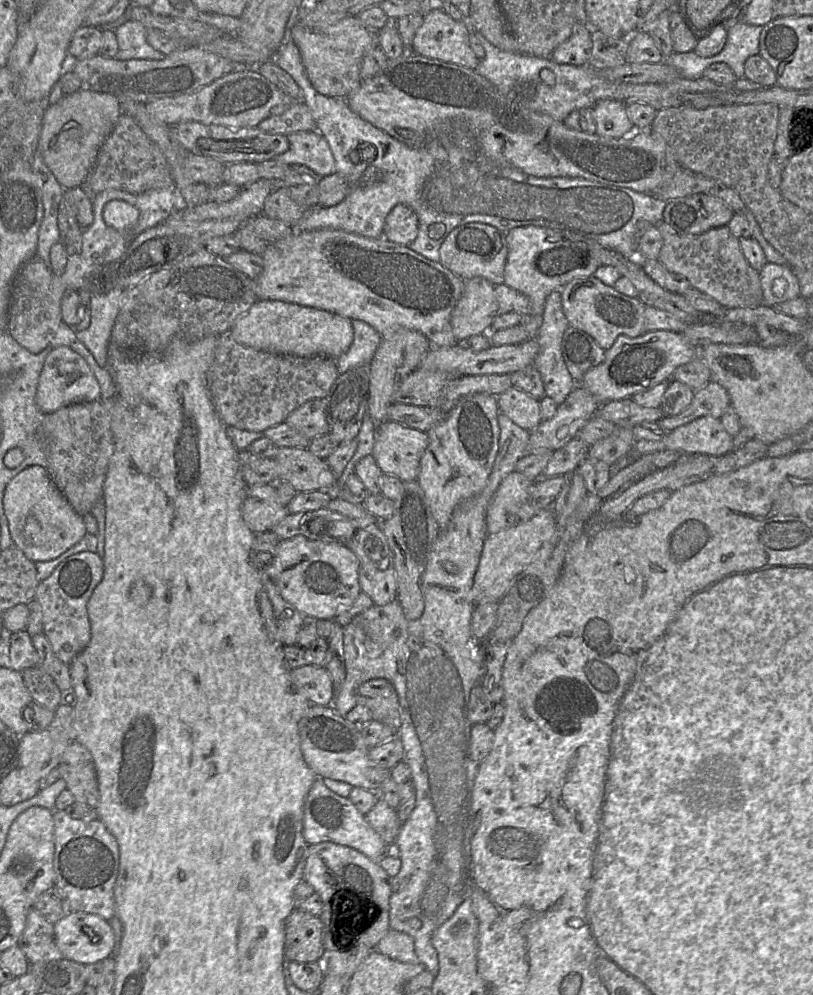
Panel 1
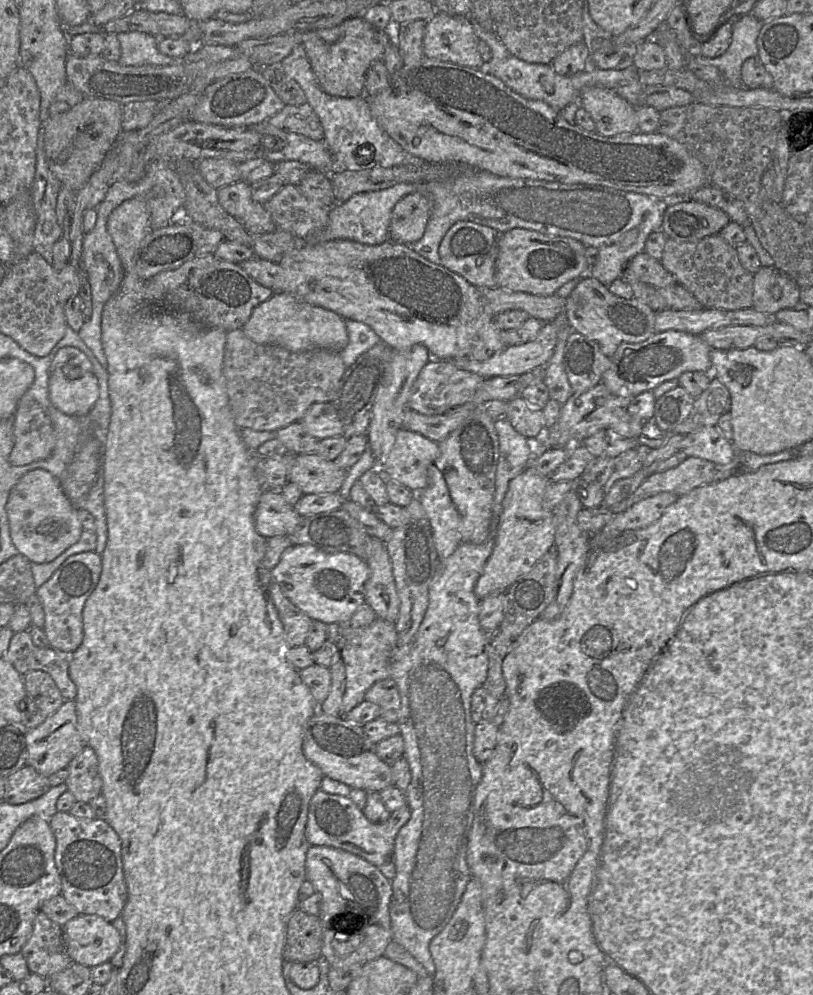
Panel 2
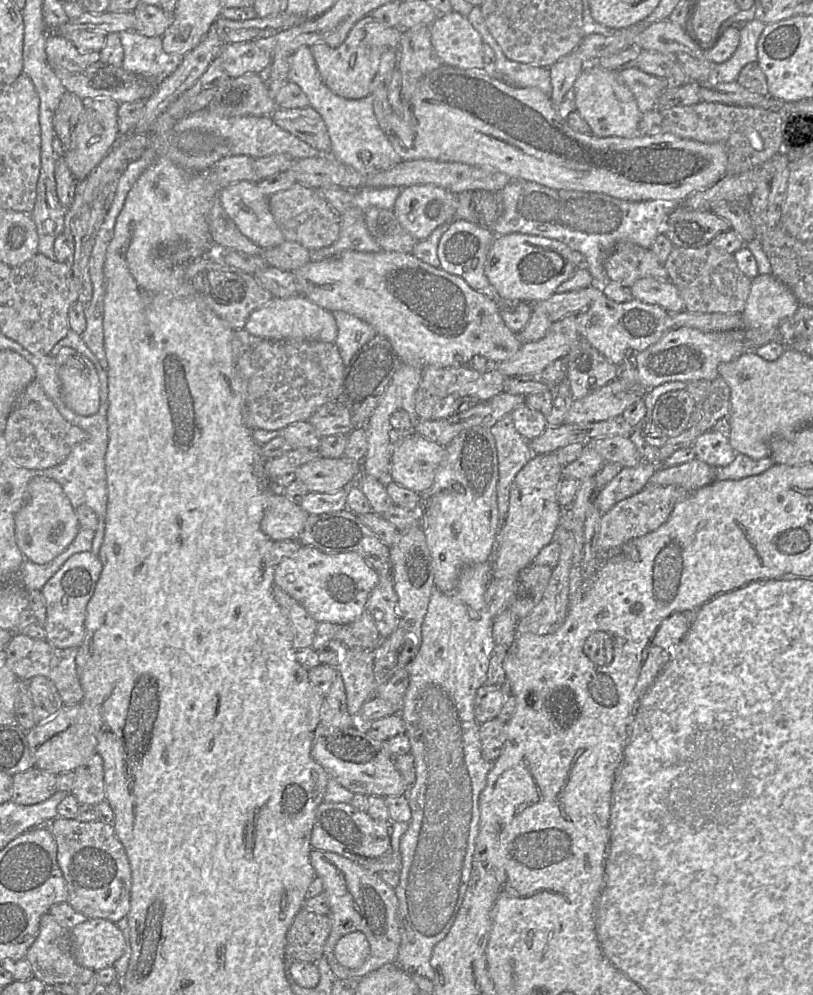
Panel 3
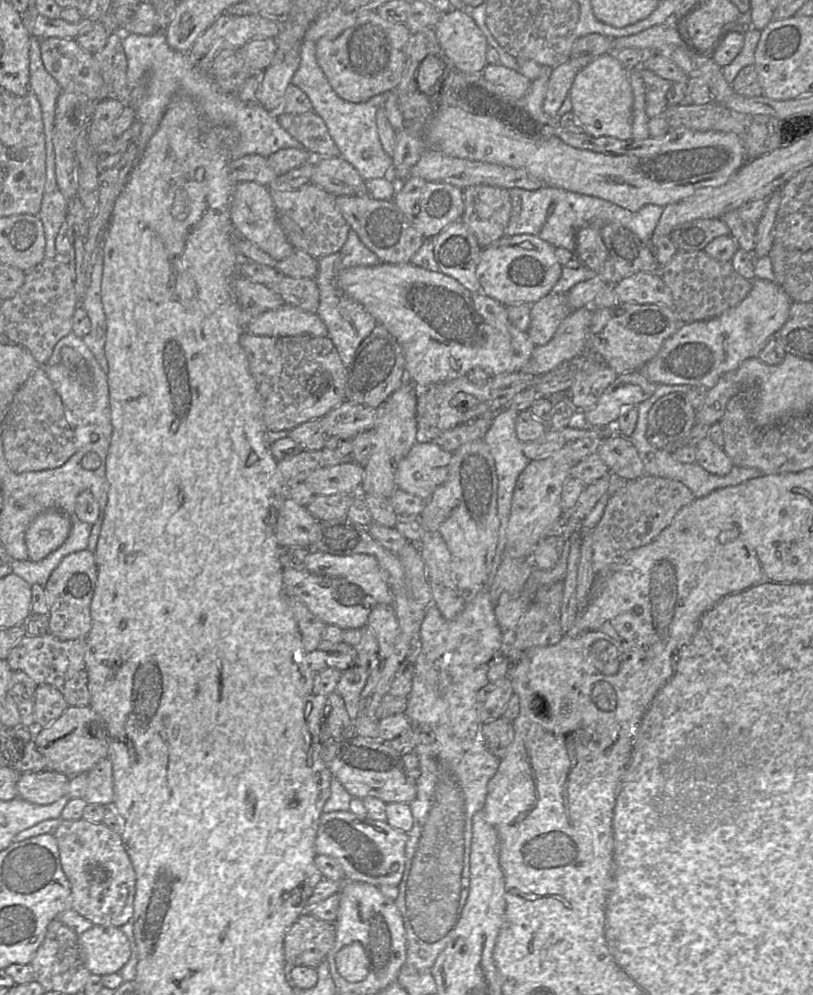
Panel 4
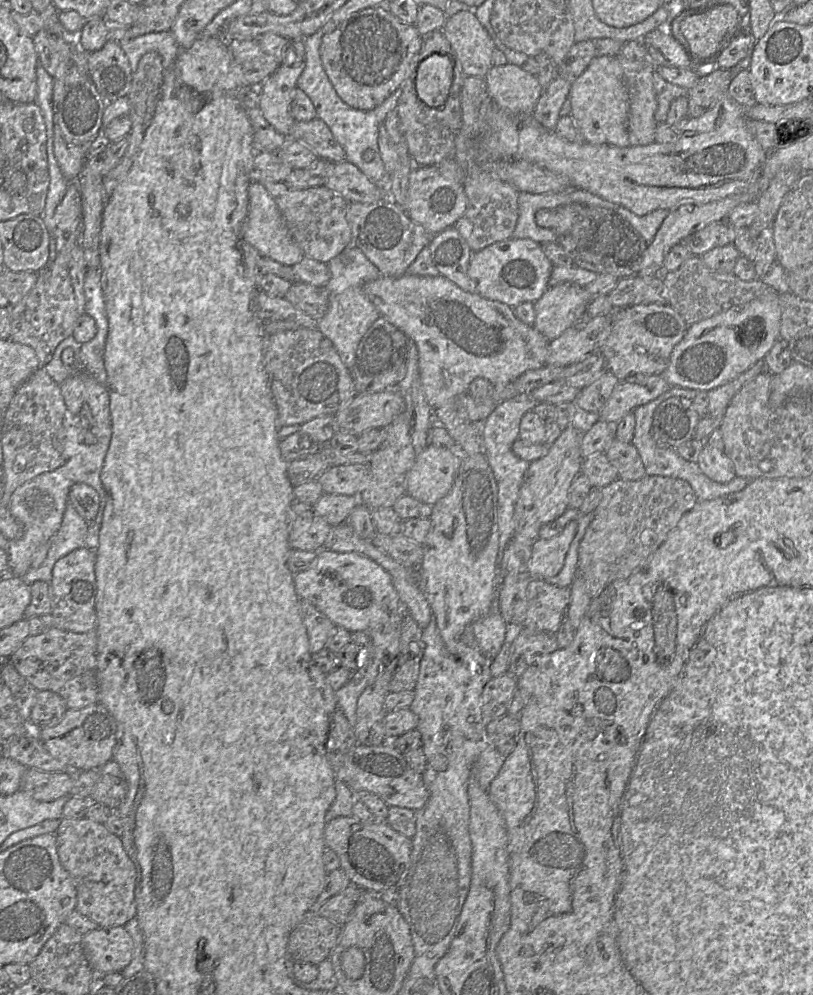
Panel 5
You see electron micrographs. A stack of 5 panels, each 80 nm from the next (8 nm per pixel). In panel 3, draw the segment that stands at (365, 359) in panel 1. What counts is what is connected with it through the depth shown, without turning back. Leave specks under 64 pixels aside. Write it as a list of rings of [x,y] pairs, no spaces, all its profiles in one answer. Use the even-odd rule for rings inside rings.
[[[343,311],[332,313],[337,325],[337,337],[334,344],[338,348],[346,367],[358,350],[377,334],[365,321]]]

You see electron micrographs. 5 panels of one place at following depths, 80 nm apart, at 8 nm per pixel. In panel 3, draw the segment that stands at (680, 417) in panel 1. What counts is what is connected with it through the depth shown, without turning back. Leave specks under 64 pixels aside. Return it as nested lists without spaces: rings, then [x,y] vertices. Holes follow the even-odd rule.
[[[718,375],[710,382],[705,399],[696,404],[690,416],[688,428],[697,428],[701,433],[711,430],[717,420],[728,417],[730,409],[730,387]]]

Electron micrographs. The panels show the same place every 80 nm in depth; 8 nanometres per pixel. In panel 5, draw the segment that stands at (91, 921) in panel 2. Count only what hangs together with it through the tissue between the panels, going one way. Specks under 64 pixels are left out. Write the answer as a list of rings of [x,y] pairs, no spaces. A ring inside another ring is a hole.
[[[124,926],[98,927],[82,936],[82,946],[93,970],[121,972],[134,953],[134,942]]]

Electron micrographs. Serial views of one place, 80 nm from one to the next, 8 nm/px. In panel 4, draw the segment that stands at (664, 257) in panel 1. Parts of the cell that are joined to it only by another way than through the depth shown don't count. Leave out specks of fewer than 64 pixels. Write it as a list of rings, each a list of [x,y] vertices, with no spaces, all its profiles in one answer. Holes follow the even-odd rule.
[[[704,250],[678,251],[660,274],[671,291],[673,310],[682,324],[717,317],[742,302],[752,289],[752,281],[738,274],[731,261],[721,262]]]

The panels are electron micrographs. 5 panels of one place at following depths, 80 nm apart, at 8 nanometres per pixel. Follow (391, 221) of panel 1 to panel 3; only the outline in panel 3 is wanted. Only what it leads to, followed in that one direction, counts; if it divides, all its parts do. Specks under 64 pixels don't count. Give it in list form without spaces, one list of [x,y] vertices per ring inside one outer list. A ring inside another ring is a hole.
[[[413,185],[402,188],[392,210],[405,231],[417,241],[425,240],[437,227],[461,220],[454,219],[456,195],[434,185]]]

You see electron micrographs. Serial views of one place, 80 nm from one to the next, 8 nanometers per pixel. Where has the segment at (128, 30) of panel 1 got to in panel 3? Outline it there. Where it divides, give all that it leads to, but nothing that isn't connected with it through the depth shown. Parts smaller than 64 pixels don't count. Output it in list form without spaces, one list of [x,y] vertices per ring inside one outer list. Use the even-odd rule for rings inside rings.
[[[136,31],[118,34],[124,49],[122,68],[157,82],[157,87],[182,62],[183,56],[163,50],[162,37],[147,37]]]

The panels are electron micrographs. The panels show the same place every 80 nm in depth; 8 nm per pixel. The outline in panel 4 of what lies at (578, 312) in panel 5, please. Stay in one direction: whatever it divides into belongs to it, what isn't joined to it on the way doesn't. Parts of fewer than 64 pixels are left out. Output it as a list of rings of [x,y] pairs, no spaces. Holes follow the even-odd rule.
[[[565,294],[548,295],[531,305],[530,325],[526,331],[535,346],[547,344],[560,323],[572,312]]]

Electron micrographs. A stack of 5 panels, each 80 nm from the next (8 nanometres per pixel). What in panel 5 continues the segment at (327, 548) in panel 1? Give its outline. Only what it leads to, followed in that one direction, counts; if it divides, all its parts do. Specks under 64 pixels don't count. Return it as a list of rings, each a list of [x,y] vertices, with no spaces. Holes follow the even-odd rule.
[[[322,548],[316,552],[314,563],[306,570],[294,574],[295,591],[301,600],[311,602],[334,625],[350,632],[383,629],[384,625],[401,625],[402,604],[390,575],[374,560],[356,552],[334,552]]]

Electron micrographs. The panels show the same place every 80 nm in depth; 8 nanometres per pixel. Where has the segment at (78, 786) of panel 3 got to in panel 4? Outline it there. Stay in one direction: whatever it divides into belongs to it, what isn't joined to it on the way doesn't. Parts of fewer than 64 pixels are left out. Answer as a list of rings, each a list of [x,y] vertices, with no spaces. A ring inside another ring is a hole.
[[[108,758],[101,759],[87,773],[87,786],[83,799],[87,804],[101,804],[113,807],[113,768]]]

